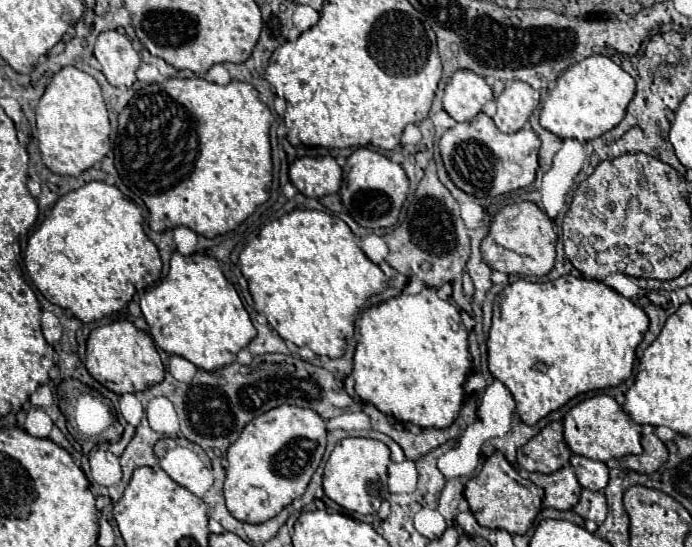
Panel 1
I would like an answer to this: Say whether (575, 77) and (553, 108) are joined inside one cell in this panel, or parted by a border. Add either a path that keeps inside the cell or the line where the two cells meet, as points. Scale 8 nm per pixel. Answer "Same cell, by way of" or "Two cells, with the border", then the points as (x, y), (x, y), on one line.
Same cell, by way of (563, 106)

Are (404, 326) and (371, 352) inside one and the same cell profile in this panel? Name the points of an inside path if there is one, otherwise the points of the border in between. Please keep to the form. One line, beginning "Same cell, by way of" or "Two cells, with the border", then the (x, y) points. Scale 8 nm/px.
Same cell, by way of (391, 342)

